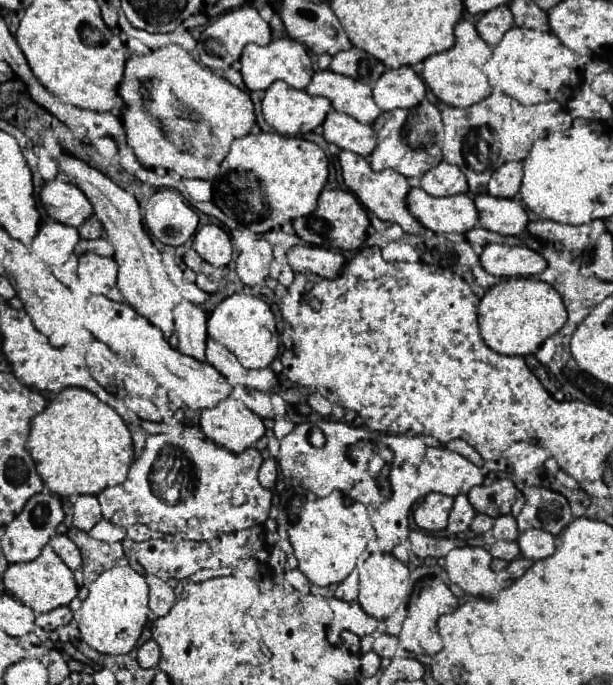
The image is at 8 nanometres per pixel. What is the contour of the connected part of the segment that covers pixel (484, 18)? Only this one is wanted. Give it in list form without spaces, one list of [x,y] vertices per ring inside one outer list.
[[[496,6],[488,12],[484,12],[480,16],[480,20],[476,22],[476,30],[478,34],[488,42],[488,44],[496,44],[500,42],[500,38],[504,36],[506,30],[510,30],[514,26],[514,18],[508,10],[508,6]]]

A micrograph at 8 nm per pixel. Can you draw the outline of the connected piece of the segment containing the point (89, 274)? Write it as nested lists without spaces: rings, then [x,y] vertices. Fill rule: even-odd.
[[[84,252],[84,254],[76,254],[76,256],[78,256],[76,276],[86,288],[92,288],[98,294],[106,294],[108,288],[112,288],[116,284],[114,258],[106,258],[106,256],[92,254],[92,252]]]

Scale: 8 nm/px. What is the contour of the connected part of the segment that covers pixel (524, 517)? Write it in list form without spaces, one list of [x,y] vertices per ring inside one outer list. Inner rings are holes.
[[[528,488],[526,502],[518,516],[518,530],[542,528],[558,536],[570,524],[572,512],[568,500],[548,488]]]

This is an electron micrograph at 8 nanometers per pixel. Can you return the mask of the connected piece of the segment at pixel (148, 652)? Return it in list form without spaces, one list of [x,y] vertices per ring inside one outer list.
[[[148,640],[138,648],[138,664],[142,668],[156,668],[158,658],[160,658],[160,648],[154,640]]]

